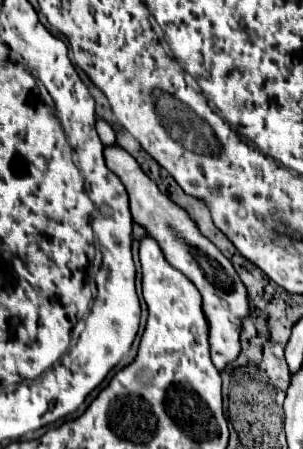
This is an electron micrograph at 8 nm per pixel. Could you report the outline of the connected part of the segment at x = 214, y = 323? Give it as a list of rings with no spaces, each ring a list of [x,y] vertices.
[[[107,146],[105,148],[105,160],[107,168],[121,178],[129,192],[129,202],[131,202],[131,214],[133,222],[143,226],[147,230],[147,236],[157,240],[165,260],[183,272],[201,292],[203,298],[203,312],[209,324],[209,350],[211,350],[211,360],[213,364],[223,370],[227,362],[235,360],[241,342],[239,342],[239,330],[241,330],[241,320],[249,316],[249,300],[247,300],[247,290],[243,282],[239,280],[233,264],[215,248],[213,242],[209,242],[197,228],[197,224],[189,218],[189,214],[171,202],[159,188],[157,184],[139,168],[135,158],[127,154],[119,146]]]

